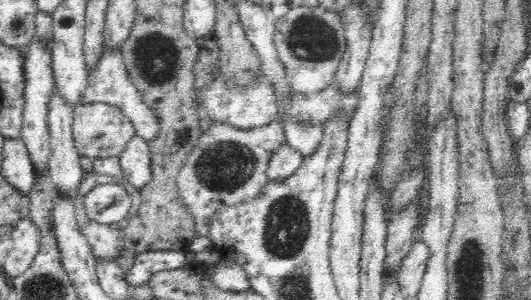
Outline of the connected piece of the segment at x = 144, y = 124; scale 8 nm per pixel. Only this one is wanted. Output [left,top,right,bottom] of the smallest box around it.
[82,42,160,143]

